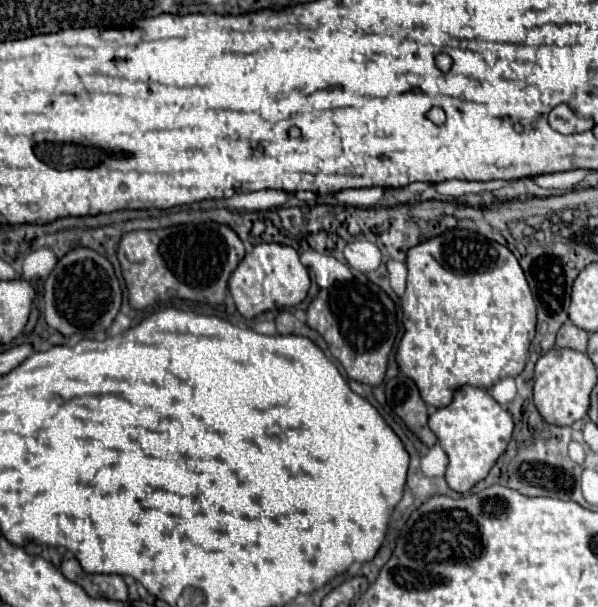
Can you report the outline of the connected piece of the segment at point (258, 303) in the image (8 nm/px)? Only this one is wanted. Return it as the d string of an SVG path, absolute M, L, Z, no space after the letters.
M257 244L239 262L229 278L229 292L235 300L239 314L247 320L257 318L263 312L281 310L287 306L297 306L305 300L309 290L309 272L299 262L299 254L291 246L281 244Z

